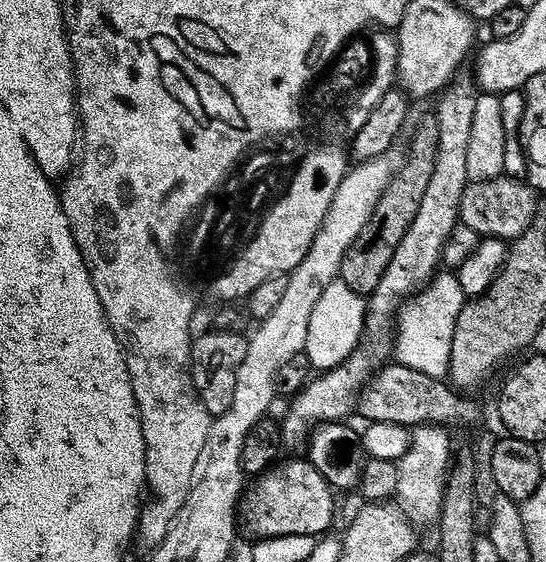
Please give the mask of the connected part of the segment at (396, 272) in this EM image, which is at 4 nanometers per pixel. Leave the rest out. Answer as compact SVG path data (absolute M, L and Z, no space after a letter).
M460 73L449 82L439 96L439 99L441 98L440 104L434 108L436 124L438 125L438 149L434 157L434 173L430 173L430 182L426 185L426 193L422 193L418 213L414 217L410 229L406 229L406 237L402 237L402 241L398 241L398 249L394 249L394 257L390 257L390 265L386 265L386 273L382 273L382 281L378 281L378 285L373 289L372 294L367 296L363 330L366 342L357 346L356 350L348 358L343 359L337 367L327 368L323 373L317 374L320 376L305 391L298 392L296 400L292 403L292 408L288 411L290 418L297 419L300 423L312 423L311 425L347 420L349 418L347 415L351 411L353 414L354 408L357 406L361 391L368 380L376 374L378 365L383 364L389 358L390 347L389 344L387 347L384 342L387 339L389 342L390 332L394 327L394 316L407 297L414 295L416 291L427 284L429 279L437 274L438 268L441 266L440 250L444 248L446 237L450 237L450 229L454 229L454 225L460 222L462 193L467 189L470 182L466 173L466 145L470 142L470 124L474 121L474 105L477 94L478 87L473 76L471 79L470 76Z

